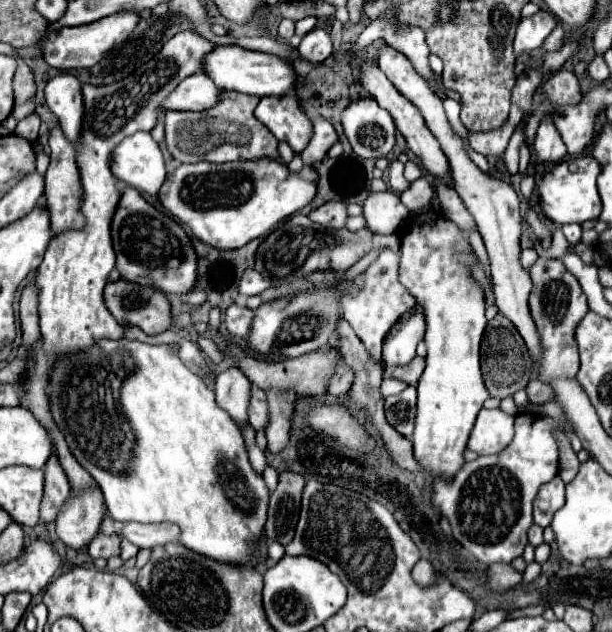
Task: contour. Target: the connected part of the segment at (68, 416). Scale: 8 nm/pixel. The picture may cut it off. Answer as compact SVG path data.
M98 339L92 347L84 351L72 351L64 355L56 355L50 373L48 373L48 401L50 401L50 413L62 431L72 455L76 461L86 467L86 471L94 477L94 481L100 485L104 493L104 501L108 505L108 515L116 521L136 521L136 523L162 523L170 521L180 527L180 543L184 547L190 547L192 551L198 551L202 555L210 555L212 559L226 561L226 563L250 563L250 549L248 543L256 541L264 529L266 523L266 509L268 509L268 489L258 477L258 485L254 483L254 471L246 455L244 439L236 423L232 423L230 417L214 403L214 391L202 381L200 375L190 371L190 367L180 361L178 355L170 351L170 345L148 345L140 341L126 341L126 339Z

